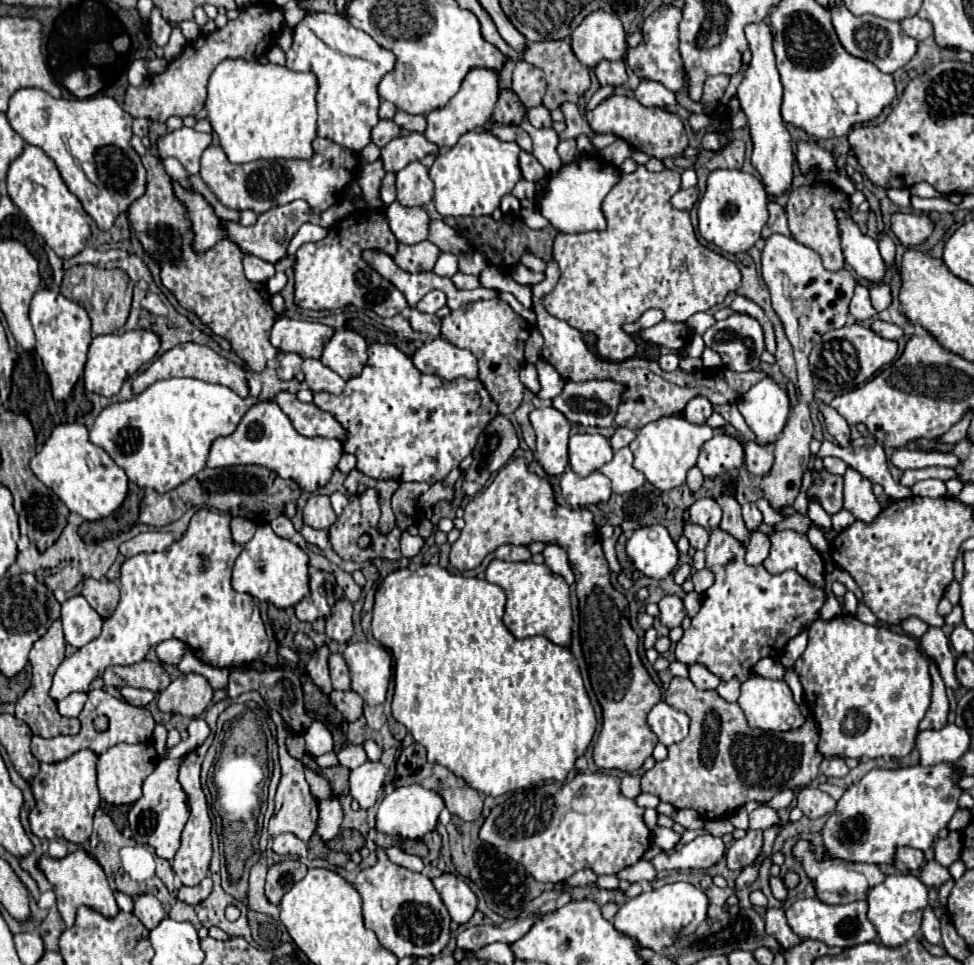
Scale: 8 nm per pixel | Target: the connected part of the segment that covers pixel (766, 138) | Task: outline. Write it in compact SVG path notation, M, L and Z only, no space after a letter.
M750 23L746 27L746 39L750 43L752 59L748 63L742 83L738 85L738 99L740 99L740 107L746 113L748 125L750 125L750 137L752 137L752 145L754 145L752 165L762 175L766 191L770 195L780 195L792 183L794 153L792 153L792 141L790 141L790 133L786 129L786 121L780 115L782 83L780 83L780 73L774 63L770 25L768 23Z

